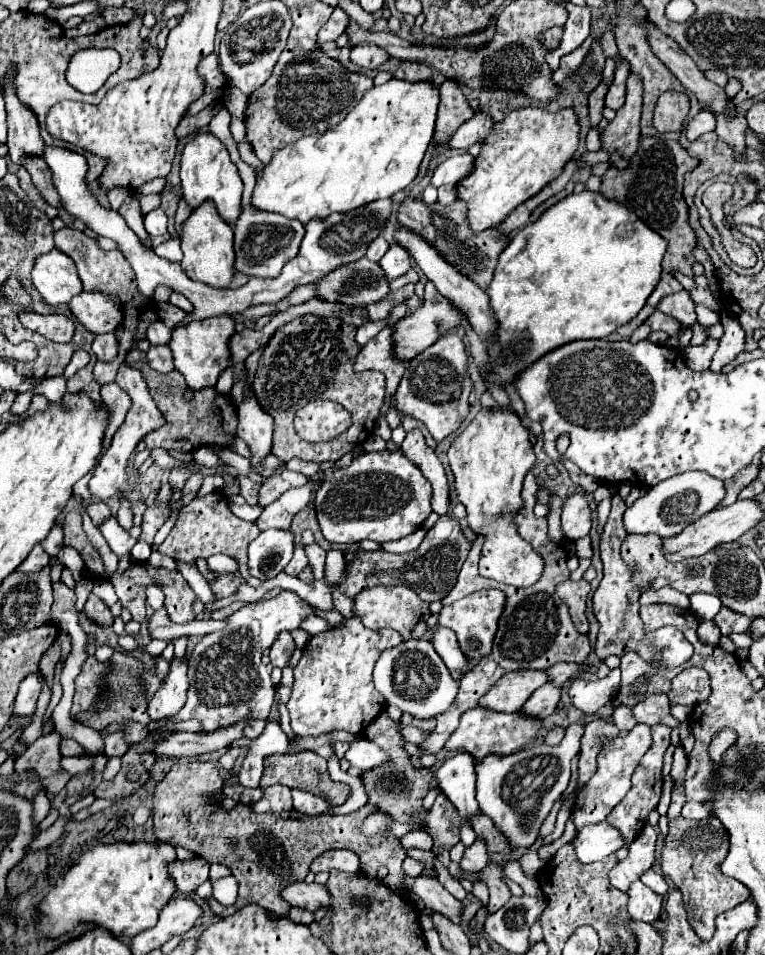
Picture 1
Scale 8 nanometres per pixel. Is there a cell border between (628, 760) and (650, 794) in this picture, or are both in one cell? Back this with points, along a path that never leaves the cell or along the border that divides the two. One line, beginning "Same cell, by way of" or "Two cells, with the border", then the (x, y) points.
Two cells, with the border (606, 820), (610, 811), (626, 797), (631, 789), (632, 775), (636, 767), (638, 767), (638, 763), (646, 754), (646, 751), (651, 747), (651, 726)

